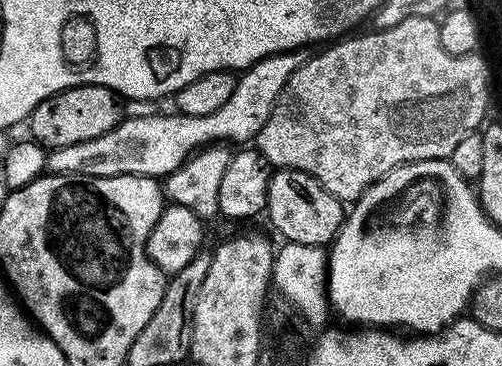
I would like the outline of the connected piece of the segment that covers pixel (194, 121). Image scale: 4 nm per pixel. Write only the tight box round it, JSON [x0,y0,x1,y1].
[47,50,307,180]

